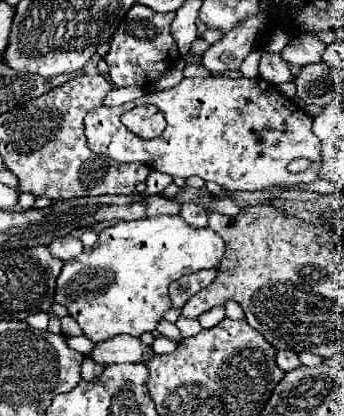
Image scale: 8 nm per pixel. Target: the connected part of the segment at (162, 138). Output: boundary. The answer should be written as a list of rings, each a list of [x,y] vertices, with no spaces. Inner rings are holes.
[[[184,78],[174,88],[144,94],[122,106],[100,106],[88,112],[84,134],[94,154],[118,164],[142,162],[174,178],[200,176],[230,192],[312,184],[320,178],[322,168],[320,140],[312,134],[312,116],[260,78]],[[142,104],[158,106],[166,118],[166,130],[148,142],[136,142],[136,136],[120,122],[122,112]],[[294,158],[310,158],[312,166],[306,172],[292,174],[288,164]]]

